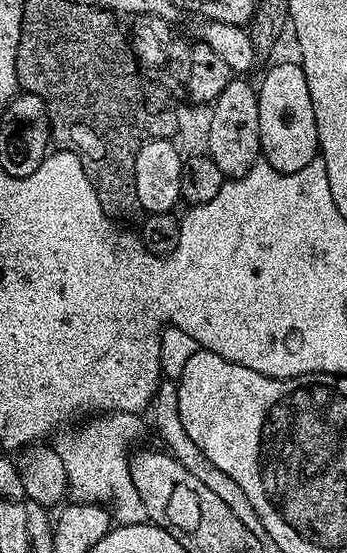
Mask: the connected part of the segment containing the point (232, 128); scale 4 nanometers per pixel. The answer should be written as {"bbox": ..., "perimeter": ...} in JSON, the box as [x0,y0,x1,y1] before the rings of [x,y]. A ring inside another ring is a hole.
{"bbox":[204,76,260,176],"perimeter":[[[234,76],[212,103],[208,117],[214,126],[205,131],[204,136],[212,144],[210,159],[220,168],[224,176],[241,176],[250,171],[250,167],[259,161],[260,144],[260,104],[255,83],[245,82],[245,77]]]}

